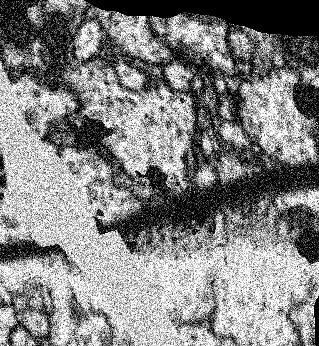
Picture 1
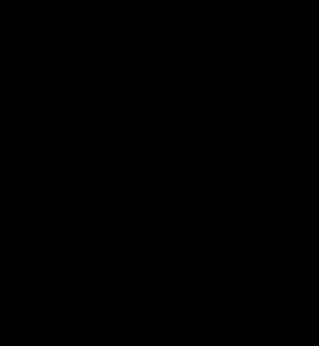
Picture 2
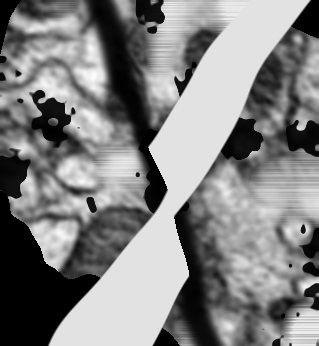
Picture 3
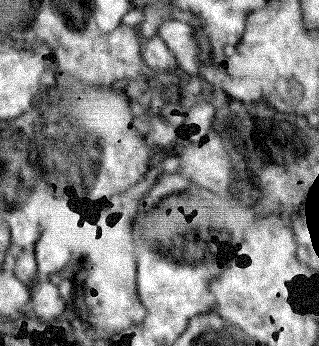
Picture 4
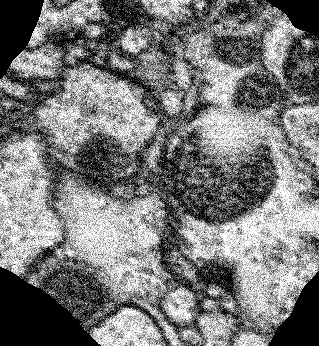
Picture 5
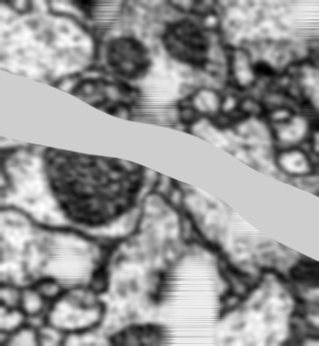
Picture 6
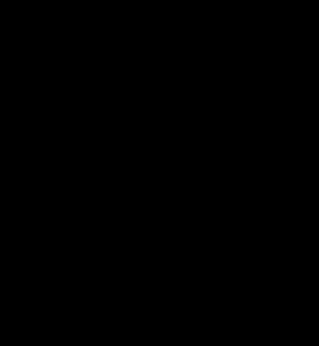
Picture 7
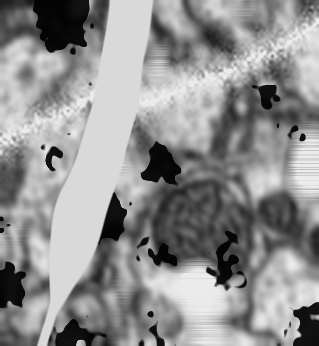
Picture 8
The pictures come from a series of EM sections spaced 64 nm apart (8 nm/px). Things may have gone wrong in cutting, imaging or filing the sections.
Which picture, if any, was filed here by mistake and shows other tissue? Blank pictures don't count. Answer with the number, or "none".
none

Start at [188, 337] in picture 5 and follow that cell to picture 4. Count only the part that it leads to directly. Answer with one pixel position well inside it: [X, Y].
[25, 268]

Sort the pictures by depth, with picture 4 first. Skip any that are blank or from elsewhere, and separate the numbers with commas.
4, 3, 6, 1, 8, 5

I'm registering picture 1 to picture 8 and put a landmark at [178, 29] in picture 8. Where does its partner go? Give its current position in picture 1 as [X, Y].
[148, 55]

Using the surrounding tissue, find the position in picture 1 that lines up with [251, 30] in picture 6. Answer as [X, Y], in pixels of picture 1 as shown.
[266, 130]

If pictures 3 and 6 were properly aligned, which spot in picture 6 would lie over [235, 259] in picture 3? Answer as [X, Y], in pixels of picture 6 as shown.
[242, 248]

